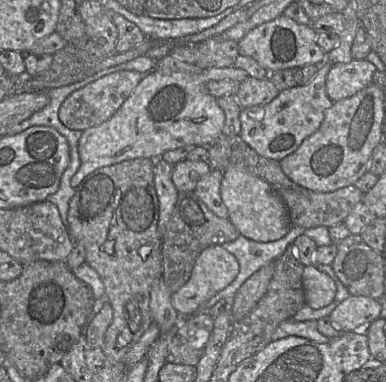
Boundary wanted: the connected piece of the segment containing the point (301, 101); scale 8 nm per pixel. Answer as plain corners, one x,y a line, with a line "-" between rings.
325,60
318,66
316,75
308,84
284,89
266,105
242,108
239,116
241,124
239,136
242,140
259,155
276,161
280,161
287,155
295,152
304,139
319,129
326,111
333,104
333,101
328,97
326,92
326,79
332,65

